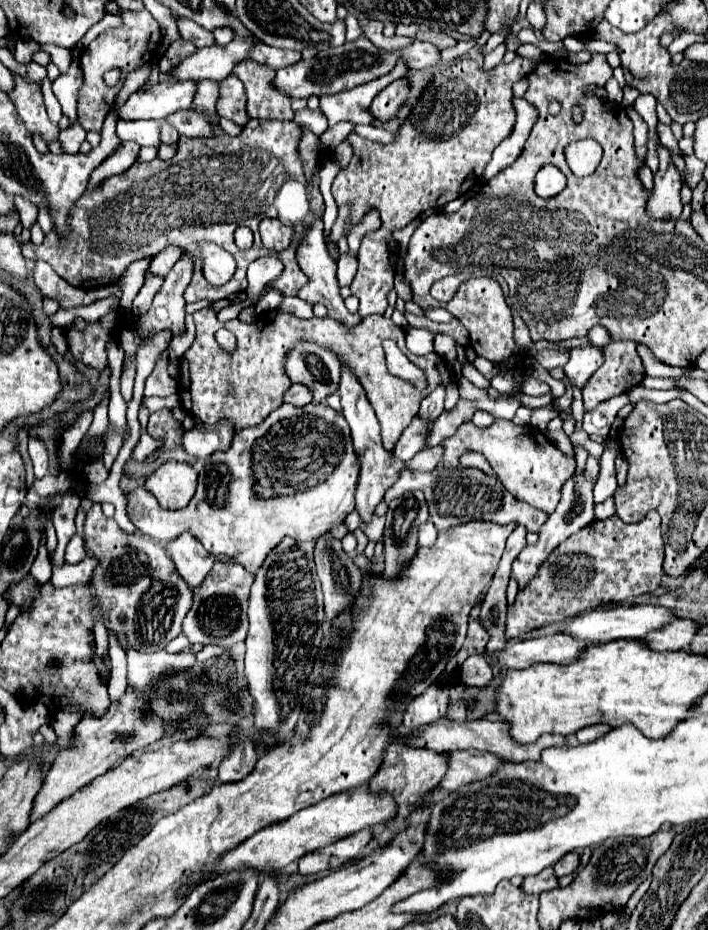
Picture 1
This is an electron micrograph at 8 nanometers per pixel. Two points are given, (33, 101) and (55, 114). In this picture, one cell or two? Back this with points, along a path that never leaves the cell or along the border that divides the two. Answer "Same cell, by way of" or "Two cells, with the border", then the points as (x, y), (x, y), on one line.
Two cells, with the border (42, 81), (42, 91), (44, 96), (45, 108), (47, 109), (47, 114), (53, 122), (59, 123)

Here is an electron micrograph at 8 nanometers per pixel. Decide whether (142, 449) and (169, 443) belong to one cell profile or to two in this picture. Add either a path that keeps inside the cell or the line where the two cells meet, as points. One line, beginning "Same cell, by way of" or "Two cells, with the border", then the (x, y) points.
Two cells, with the border (144, 462), (147, 456), (150, 456), (155, 450), (158, 450), (158, 447), (161, 446), (160, 440), (154, 439), (152, 436), (149, 436), (147, 432)

